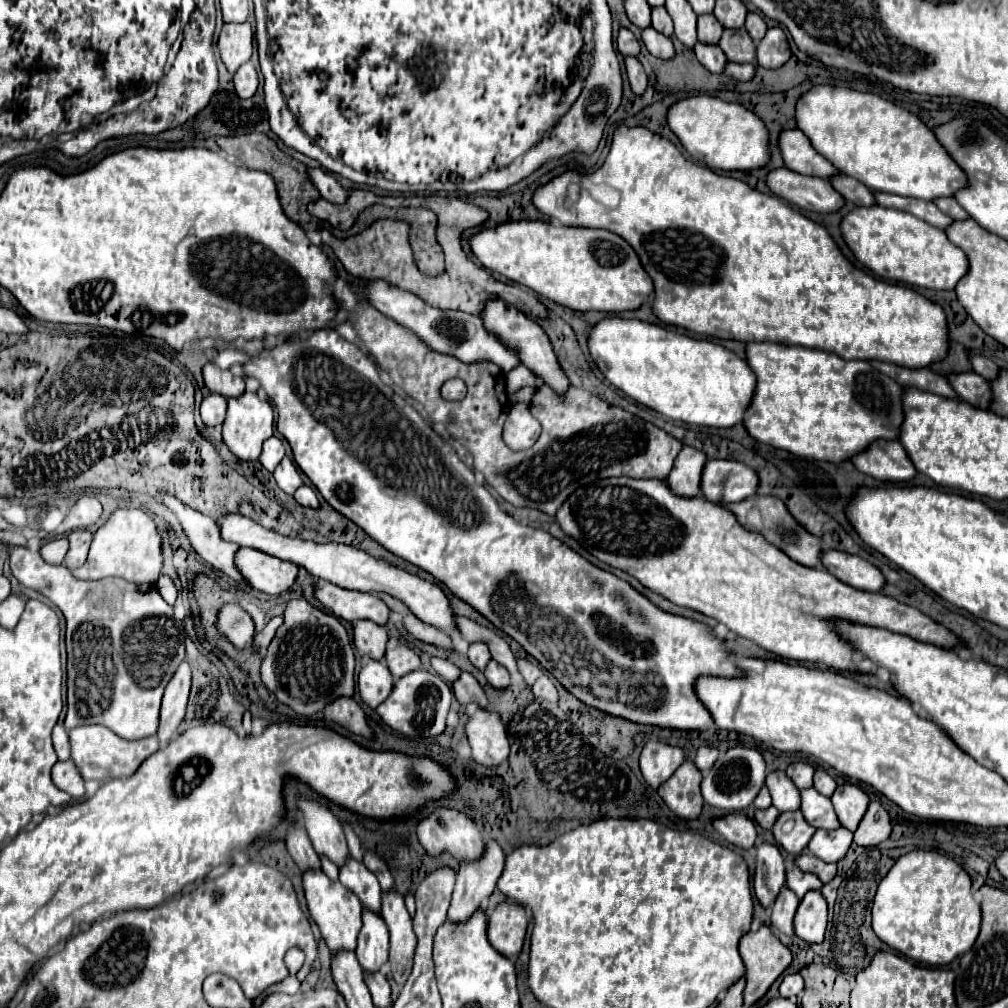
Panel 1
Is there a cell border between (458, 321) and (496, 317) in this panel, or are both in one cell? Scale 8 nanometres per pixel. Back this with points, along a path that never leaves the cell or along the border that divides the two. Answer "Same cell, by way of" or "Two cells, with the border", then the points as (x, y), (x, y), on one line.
Two cells, with the border (482, 314), (483, 321), (488, 330), (498, 334), (508, 346), (517, 347), (521, 354), (522, 364)

